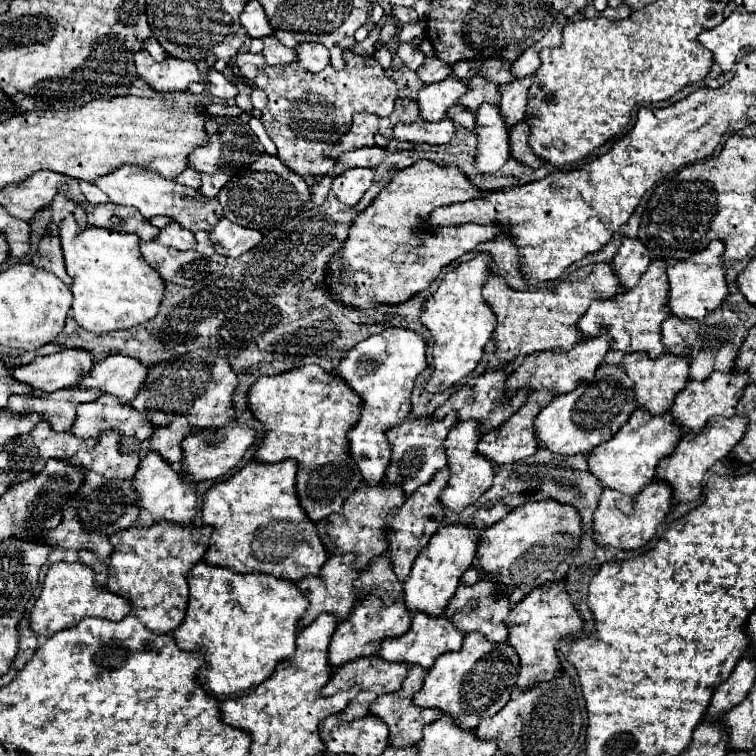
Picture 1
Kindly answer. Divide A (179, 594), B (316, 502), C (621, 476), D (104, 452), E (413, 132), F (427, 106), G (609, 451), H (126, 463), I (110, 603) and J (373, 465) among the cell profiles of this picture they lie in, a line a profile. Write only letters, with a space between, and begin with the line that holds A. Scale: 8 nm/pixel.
A
B
C G
D H
E
F
I
J

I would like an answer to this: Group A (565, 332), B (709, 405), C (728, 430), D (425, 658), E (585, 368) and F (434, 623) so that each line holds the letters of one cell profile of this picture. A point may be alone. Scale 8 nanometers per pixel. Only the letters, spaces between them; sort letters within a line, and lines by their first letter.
A
B
C
D F
E

